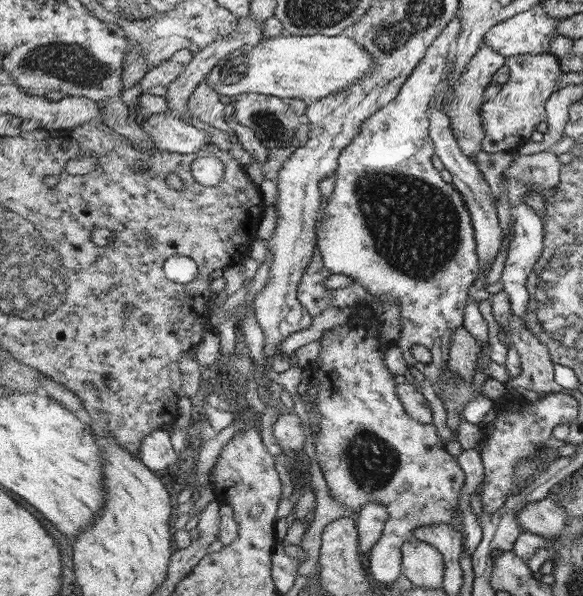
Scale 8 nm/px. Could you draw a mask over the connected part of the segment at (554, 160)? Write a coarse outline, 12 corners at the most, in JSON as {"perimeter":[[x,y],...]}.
{"perimeter":[[516,155],[504,172],[543,193],[559,184],[558,156]]}

